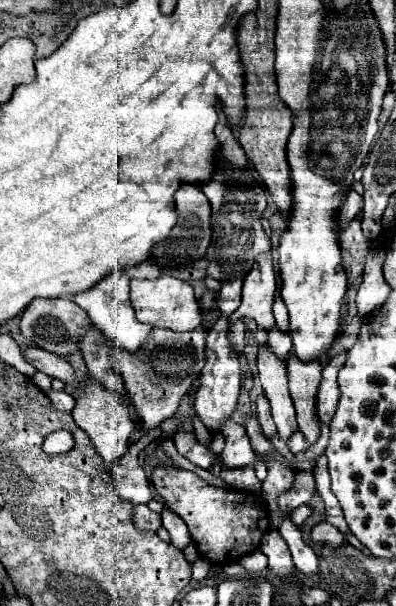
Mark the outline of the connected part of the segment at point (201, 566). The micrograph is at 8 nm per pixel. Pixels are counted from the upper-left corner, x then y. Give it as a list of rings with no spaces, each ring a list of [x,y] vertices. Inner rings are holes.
[[[200,557],[198,561],[194,561],[194,563],[192,563],[192,577],[194,577],[196,581],[204,579],[204,577],[208,575],[208,571],[210,571],[210,561],[208,561],[208,559]]]

